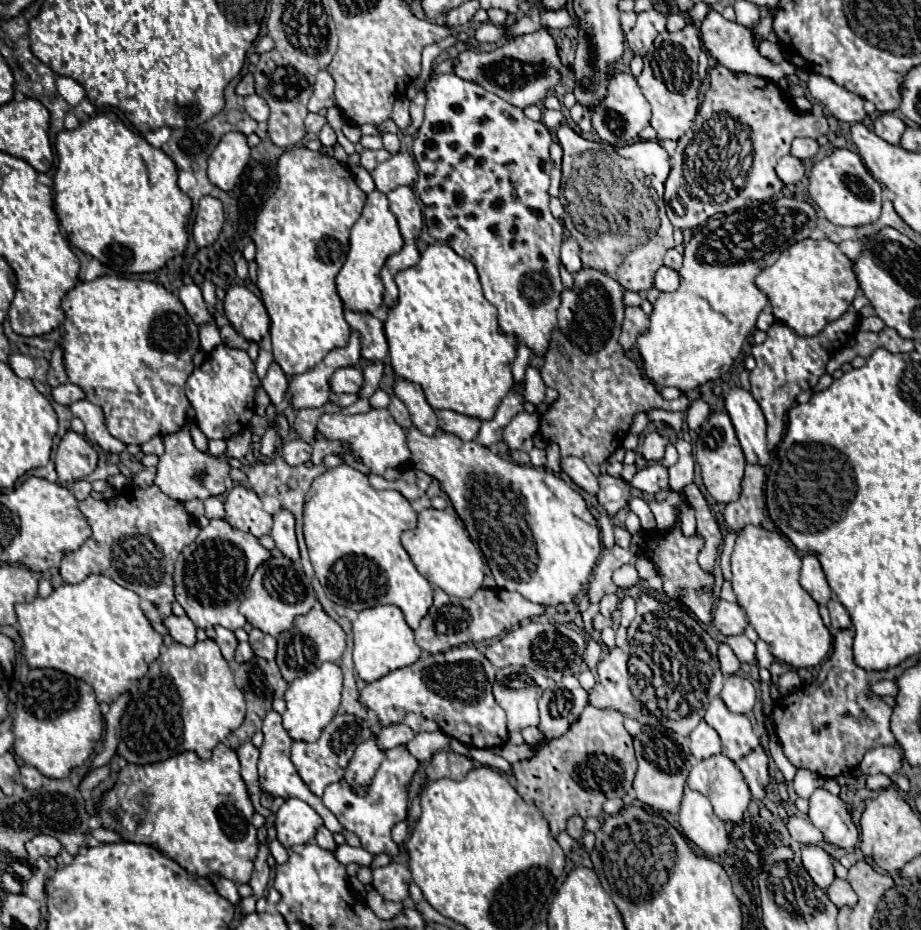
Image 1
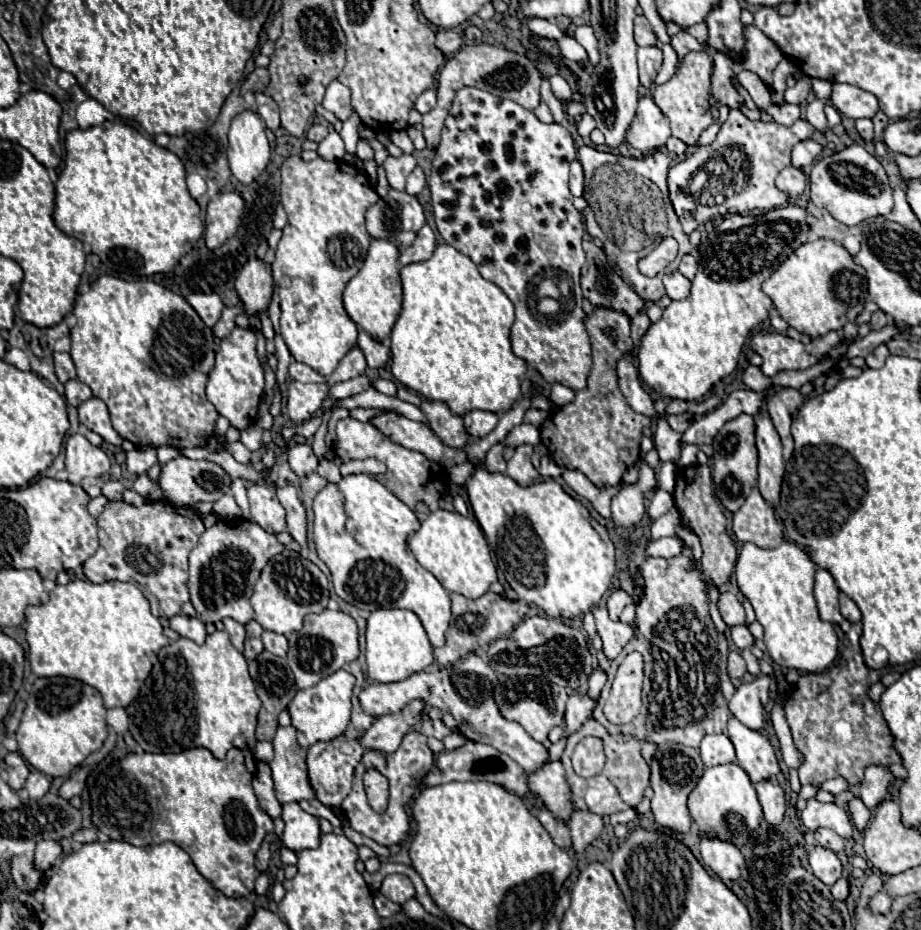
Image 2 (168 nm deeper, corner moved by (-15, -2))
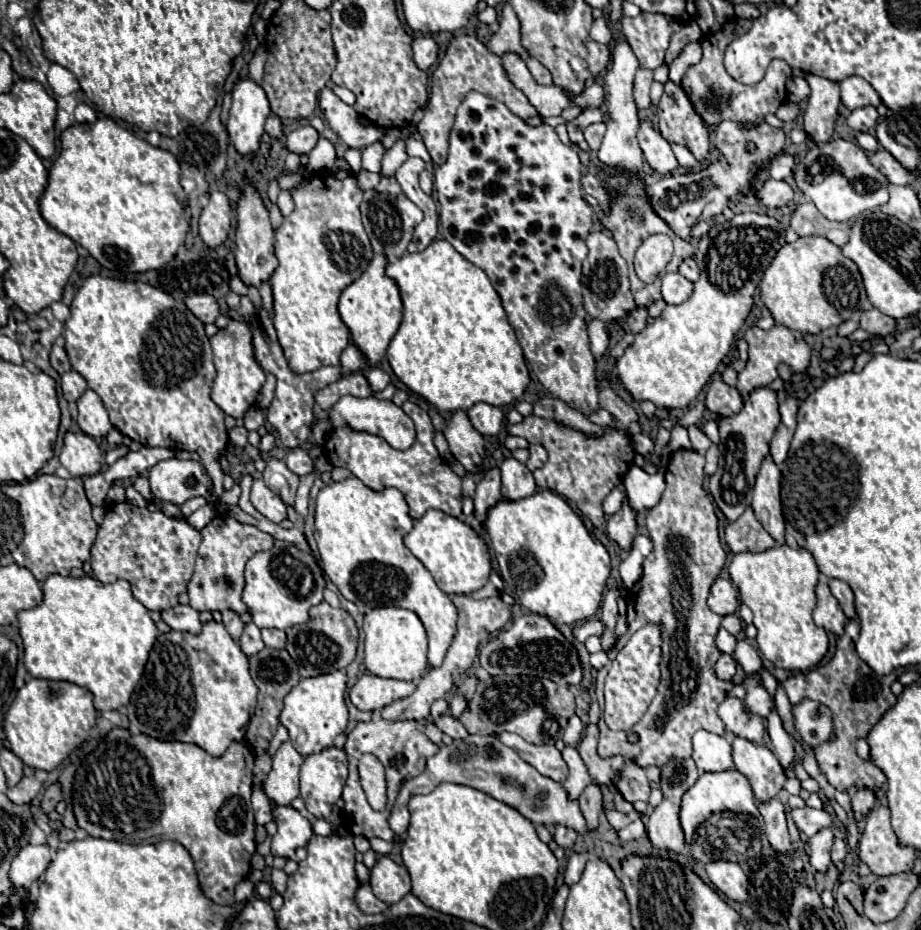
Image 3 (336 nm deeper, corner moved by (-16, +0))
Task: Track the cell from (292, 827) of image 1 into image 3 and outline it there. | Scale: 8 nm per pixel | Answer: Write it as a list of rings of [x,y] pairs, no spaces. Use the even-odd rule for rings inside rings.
[[[278,806],[274,814],[278,832],[272,836],[272,854],[292,858],[296,848],[306,846],[312,838],[312,824],[292,806]]]

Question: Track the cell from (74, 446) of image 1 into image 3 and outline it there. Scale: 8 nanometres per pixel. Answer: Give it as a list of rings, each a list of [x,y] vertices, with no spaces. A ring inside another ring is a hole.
[[[68,432],[64,436],[64,448],[60,454],[60,462],[74,478],[82,478],[82,476],[98,474],[104,464],[104,456],[98,444],[88,434]]]

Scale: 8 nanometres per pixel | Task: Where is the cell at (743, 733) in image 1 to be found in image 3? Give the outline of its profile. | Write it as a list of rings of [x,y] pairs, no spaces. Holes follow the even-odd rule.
[[[734,738],[732,748],[734,766],[750,780],[756,800],[764,802],[778,796],[778,792],[784,788],[786,776],[774,752],[764,744],[754,744],[746,738]]]

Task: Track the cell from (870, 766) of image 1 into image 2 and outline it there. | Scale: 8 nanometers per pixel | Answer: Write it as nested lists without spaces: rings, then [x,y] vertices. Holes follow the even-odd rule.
[[[871,766],[865,770],[865,778],[859,786],[859,798],[863,800],[863,804],[869,810],[877,808],[883,802],[891,780],[893,780],[893,776],[883,766]]]

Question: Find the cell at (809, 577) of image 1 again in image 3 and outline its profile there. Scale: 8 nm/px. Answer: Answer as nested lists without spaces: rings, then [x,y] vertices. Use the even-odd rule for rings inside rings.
[[[820,578],[816,586],[816,596],[818,596],[818,604],[814,608],[814,622],[822,626],[826,632],[834,632],[840,636],[844,632],[846,616],[840,610],[840,604],[832,596],[832,592],[828,590],[826,578]]]

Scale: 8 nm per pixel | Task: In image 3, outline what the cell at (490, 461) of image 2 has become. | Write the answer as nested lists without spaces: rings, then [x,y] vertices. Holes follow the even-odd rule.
[[[494,466],[494,468],[490,468],[490,470],[484,472],[482,480],[480,480],[478,486],[476,486],[476,496],[474,496],[474,506],[476,506],[476,508],[474,508],[474,520],[470,522],[470,526],[472,526],[476,532],[480,532],[482,524],[484,524],[488,508],[492,508],[492,506],[498,502],[498,498],[502,496],[502,494],[500,494],[500,488],[502,488],[500,468]]]

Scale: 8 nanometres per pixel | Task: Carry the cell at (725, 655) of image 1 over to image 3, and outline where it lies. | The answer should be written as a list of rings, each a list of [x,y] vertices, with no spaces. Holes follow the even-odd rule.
[[[722,654],[720,660],[716,662],[716,676],[722,680],[732,680],[736,674],[736,668],[738,668],[736,660],[730,654]]]

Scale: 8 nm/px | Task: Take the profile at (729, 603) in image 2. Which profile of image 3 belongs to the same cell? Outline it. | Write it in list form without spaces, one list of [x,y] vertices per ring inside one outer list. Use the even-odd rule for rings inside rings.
[[[718,578],[712,584],[710,596],[708,596],[708,606],[712,612],[716,612],[718,616],[728,616],[734,614],[740,606],[738,602],[738,590],[730,580],[722,580]]]

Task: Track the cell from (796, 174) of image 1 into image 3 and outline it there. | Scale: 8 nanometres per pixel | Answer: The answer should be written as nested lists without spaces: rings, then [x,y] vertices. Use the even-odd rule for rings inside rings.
[[[768,180],[758,192],[758,198],[768,208],[782,208],[792,202],[794,190],[786,180]]]

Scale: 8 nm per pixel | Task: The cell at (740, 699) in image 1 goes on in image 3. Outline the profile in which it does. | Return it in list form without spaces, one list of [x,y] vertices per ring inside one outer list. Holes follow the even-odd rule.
[[[728,696],[718,706],[718,716],[726,724],[728,732],[742,736],[742,738],[748,738],[756,744],[762,742],[762,738],[766,734],[764,720],[756,718],[756,714],[748,714],[748,710],[744,710],[744,700],[740,700],[740,698]]]

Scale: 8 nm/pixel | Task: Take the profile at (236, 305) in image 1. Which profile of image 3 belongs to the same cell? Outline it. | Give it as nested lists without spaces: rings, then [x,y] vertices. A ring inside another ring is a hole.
[[[246,182],[246,190],[242,198],[238,200],[238,228],[236,228],[236,264],[238,264],[238,276],[246,286],[260,286],[262,282],[268,282],[272,272],[278,266],[278,260],[274,256],[274,232],[270,226],[268,210],[264,208],[258,192],[252,188],[250,182]]]

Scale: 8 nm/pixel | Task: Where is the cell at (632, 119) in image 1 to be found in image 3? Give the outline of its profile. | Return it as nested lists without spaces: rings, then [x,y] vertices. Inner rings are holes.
[[[644,118],[638,128],[638,142],[644,152],[646,162],[660,174],[670,174],[678,162],[672,154],[670,142],[660,134],[660,130],[654,126],[650,118]]]

